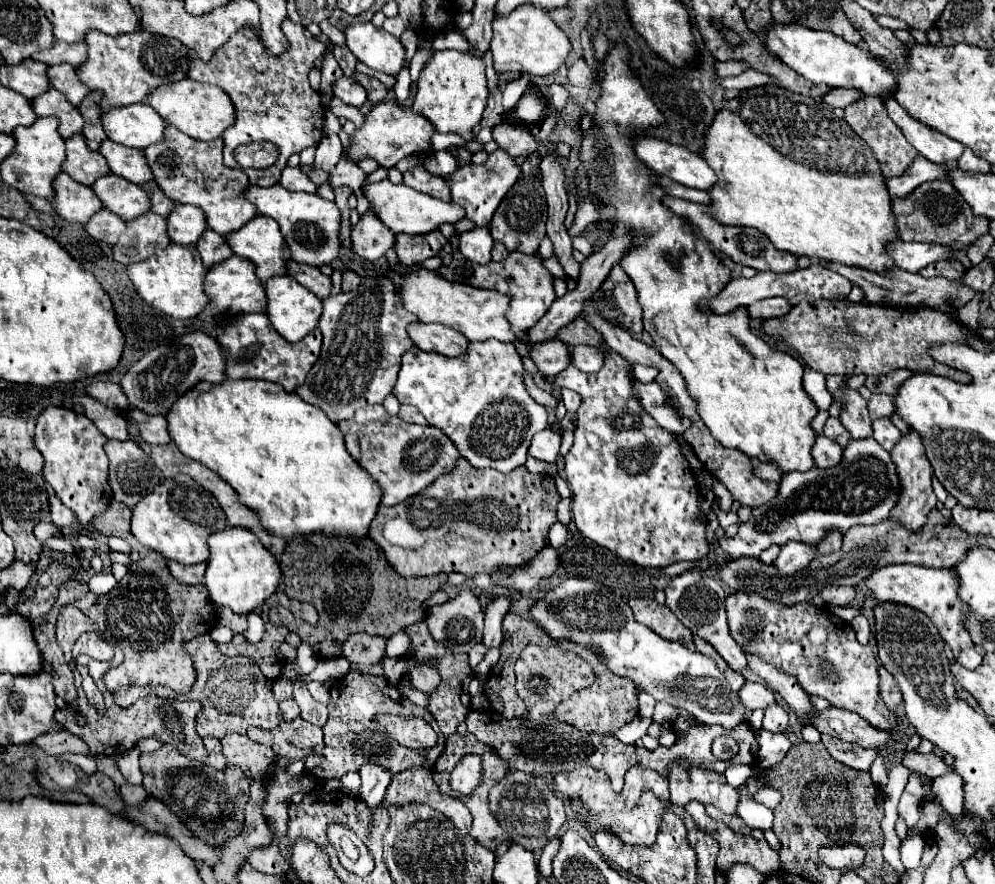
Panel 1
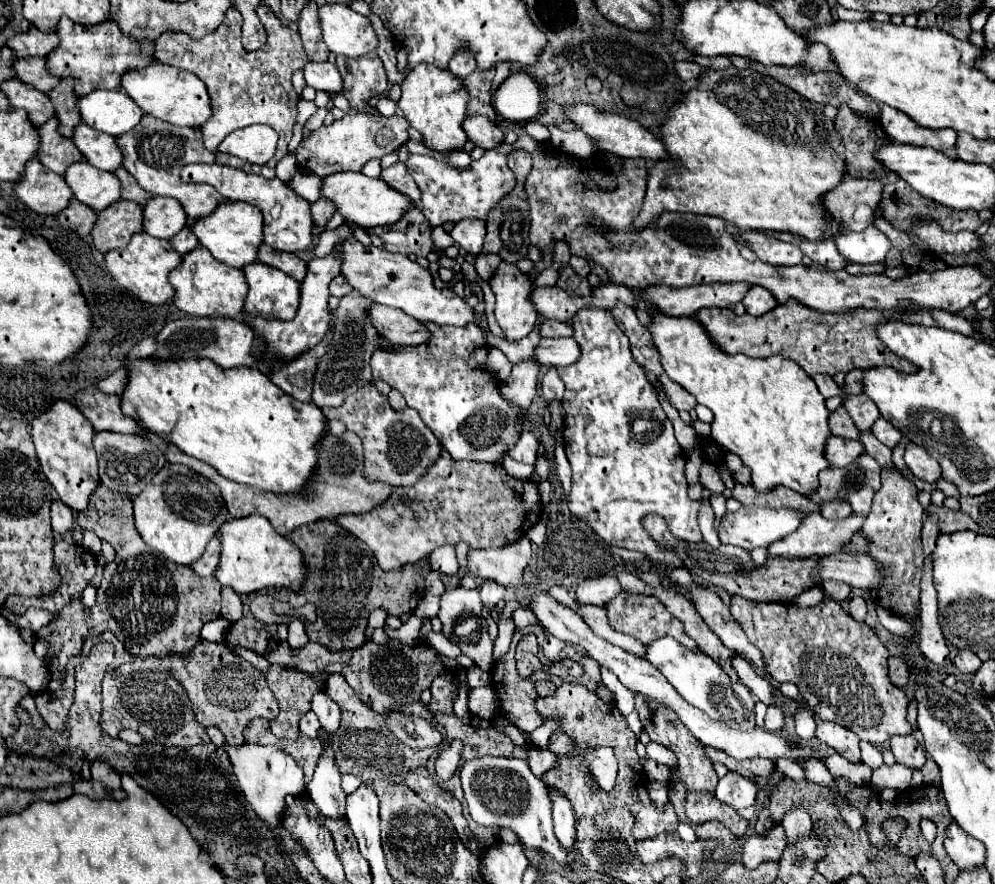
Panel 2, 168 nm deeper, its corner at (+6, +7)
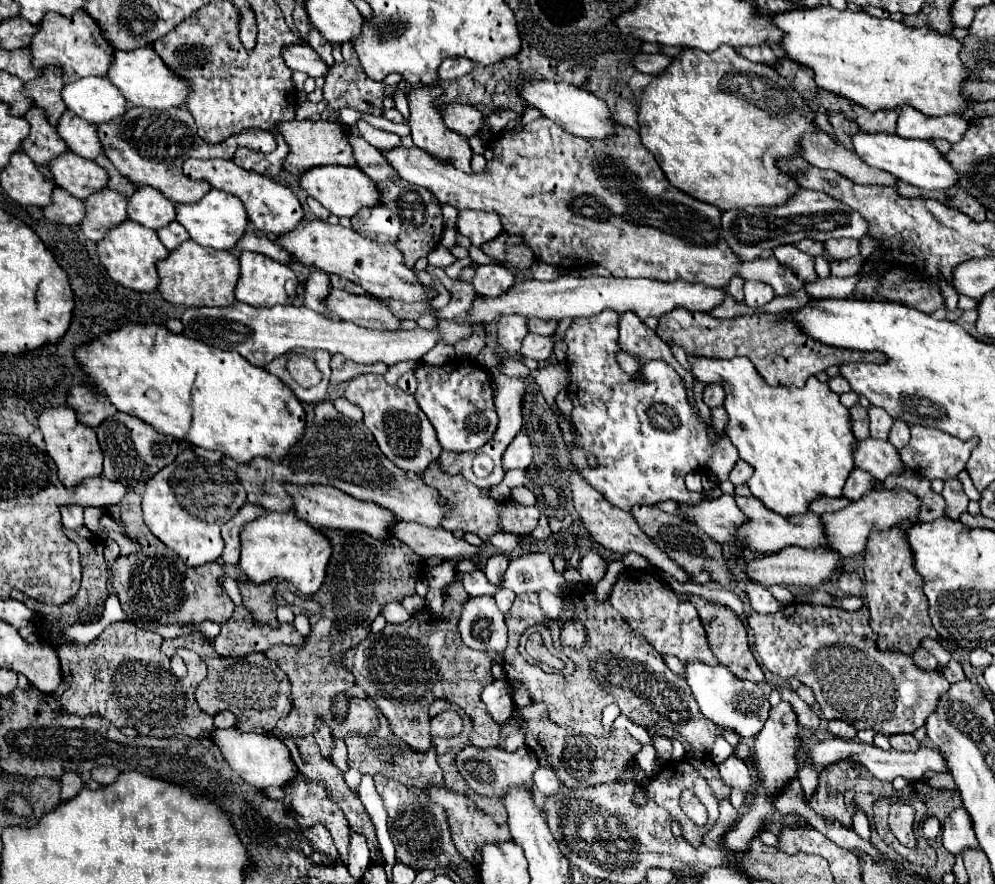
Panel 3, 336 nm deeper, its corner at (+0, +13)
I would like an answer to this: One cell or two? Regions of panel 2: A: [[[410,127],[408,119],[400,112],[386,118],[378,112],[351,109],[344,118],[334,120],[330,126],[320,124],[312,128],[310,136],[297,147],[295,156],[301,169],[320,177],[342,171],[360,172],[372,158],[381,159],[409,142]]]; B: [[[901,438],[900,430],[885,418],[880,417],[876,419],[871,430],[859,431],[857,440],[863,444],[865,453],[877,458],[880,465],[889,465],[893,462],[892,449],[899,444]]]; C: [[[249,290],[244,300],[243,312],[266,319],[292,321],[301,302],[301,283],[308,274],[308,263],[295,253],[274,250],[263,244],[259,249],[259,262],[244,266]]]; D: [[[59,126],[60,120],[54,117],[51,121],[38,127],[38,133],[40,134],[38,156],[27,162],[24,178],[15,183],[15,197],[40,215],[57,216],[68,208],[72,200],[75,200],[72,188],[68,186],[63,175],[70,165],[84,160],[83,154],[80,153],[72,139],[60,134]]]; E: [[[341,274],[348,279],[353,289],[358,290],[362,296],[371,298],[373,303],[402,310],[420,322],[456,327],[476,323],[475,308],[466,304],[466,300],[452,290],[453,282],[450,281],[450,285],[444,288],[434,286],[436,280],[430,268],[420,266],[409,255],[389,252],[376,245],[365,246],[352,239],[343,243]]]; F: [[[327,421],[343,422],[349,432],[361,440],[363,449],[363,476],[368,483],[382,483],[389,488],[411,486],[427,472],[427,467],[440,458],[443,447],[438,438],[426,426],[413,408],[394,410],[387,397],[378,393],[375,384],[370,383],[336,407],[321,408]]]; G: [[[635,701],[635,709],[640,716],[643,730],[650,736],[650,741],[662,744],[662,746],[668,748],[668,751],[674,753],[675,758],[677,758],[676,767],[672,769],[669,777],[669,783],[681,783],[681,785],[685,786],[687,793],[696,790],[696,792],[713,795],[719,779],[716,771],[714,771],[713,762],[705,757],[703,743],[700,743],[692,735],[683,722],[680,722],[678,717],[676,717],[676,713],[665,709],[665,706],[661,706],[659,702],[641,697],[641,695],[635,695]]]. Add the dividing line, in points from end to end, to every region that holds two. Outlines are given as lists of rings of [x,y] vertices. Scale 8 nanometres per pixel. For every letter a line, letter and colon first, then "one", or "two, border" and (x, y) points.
A: one
B: two, border (871, 430), (882, 443), (891, 449)
C: two, border (259, 262), (261, 261), (281, 269), (300, 283)
D: two, border (36, 159), (45, 167), (62, 176)
E: one
F: one
G: one

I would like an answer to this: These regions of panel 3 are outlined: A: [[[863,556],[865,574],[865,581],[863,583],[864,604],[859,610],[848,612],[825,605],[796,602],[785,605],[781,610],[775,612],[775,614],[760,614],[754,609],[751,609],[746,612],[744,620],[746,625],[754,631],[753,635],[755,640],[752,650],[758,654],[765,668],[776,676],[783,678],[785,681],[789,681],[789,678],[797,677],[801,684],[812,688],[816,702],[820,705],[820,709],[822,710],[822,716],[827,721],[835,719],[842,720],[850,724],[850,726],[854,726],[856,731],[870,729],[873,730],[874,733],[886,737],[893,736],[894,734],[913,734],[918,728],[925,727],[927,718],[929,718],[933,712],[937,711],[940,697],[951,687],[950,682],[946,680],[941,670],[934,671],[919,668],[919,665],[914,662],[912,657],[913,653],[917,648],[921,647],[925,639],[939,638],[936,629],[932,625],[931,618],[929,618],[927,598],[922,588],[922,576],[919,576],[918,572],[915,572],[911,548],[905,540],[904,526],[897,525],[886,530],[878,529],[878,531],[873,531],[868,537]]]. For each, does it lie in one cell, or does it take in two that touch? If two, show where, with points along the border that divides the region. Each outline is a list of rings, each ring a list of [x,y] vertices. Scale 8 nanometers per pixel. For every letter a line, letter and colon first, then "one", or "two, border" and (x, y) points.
A: two, border (863, 604), (868, 611), (868, 623), (876, 645), (882, 650), (897, 650), (911, 656)

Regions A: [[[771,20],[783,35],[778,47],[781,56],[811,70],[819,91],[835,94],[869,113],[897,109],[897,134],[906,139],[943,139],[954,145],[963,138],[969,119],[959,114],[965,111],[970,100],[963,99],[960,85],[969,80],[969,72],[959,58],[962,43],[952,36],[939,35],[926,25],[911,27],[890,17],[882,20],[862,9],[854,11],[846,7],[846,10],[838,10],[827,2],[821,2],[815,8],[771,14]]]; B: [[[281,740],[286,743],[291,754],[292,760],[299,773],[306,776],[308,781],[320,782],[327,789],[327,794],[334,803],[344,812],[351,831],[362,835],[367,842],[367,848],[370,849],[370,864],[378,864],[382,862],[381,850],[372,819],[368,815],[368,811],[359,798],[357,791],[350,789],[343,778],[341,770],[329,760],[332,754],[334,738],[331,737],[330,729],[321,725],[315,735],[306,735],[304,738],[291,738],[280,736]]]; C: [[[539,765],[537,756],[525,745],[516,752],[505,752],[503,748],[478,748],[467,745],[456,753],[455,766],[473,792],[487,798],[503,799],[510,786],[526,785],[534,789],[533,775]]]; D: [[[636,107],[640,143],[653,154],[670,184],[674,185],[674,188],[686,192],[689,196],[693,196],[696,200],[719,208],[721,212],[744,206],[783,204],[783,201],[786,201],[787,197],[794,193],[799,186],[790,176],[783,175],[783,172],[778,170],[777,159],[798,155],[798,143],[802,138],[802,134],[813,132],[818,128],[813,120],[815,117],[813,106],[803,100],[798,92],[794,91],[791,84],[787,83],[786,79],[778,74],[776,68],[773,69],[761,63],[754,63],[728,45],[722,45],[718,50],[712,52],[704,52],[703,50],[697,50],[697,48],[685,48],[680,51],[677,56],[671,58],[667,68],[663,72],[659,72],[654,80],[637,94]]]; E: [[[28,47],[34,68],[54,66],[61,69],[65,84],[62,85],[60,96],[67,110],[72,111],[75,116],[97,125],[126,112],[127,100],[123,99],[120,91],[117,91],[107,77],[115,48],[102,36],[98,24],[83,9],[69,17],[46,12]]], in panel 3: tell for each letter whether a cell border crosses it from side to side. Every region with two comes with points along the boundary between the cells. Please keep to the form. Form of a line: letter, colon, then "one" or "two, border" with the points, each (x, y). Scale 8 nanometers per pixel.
A: two, border (897, 109), (900, 106), (909, 105), (928, 115), (958, 114)
B: two, border (315, 735), (314, 739), (319, 752), (328, 759)
C: one
D: one
E: two, border (106, 77), (86, 75), (65, 83)

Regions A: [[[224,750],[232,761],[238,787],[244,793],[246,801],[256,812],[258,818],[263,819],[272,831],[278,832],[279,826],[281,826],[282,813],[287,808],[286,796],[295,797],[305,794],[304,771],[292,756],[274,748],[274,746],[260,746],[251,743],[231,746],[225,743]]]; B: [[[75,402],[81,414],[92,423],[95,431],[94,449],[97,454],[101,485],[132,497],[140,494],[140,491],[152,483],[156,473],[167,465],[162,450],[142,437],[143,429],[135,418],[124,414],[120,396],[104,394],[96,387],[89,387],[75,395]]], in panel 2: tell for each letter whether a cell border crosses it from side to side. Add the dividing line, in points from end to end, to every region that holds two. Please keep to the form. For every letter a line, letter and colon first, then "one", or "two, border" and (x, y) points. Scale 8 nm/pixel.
A: one
B: two, border (95, 433), (99, 430), (108, 430), (140, 435)

